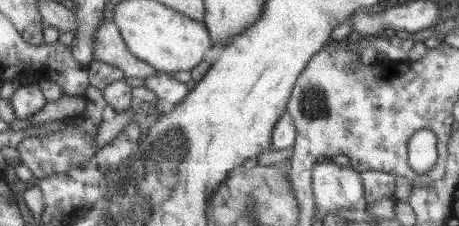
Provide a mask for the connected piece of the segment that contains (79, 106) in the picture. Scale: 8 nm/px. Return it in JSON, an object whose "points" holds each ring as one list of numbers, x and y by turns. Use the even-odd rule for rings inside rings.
{"points":[[65,93,57,103,49,101,45,103,29,120,32,126,43,127,51,121,68,121,69,119,81,117,87,108,87,98]]}

